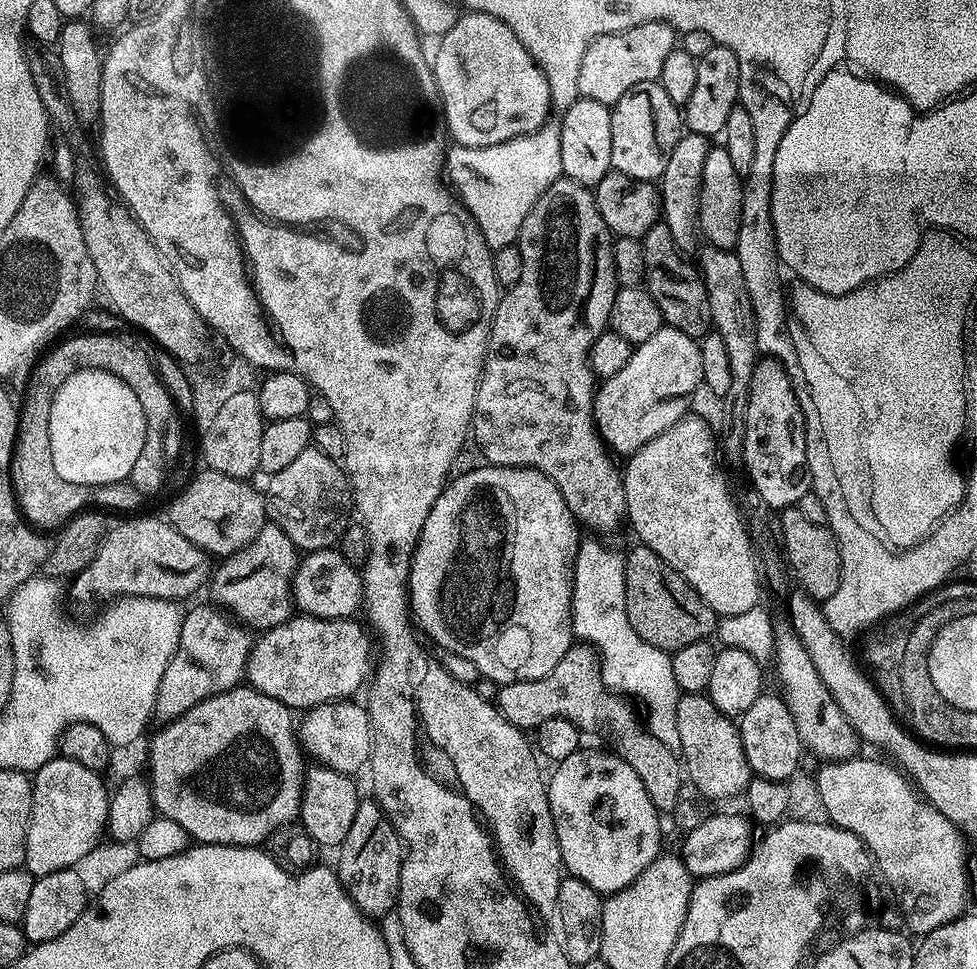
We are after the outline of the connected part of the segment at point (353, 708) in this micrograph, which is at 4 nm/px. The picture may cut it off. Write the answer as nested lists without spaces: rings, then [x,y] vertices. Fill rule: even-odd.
[[[347,699],[333,700],[331,704],[319,704],[317,708],[307,709],[304,721],[298,724],[298,740],[303,751],[309,757],[313,756],[317,765],[330,768],[336,772],[355,774],[360,767],[369,763],[372,755],[372,724],[368,721],[368,713],[363,707],[360,708],[356,702],[349,702]]]

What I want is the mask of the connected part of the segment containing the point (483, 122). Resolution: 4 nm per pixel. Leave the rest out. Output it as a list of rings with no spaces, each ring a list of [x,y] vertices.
[[[468,10],[465,13],[445,36],[439,37],[436,57],[433,55],[430,60],[440,100],[444,104],[449,137],[462,148],[485,148],[525,136],[549,123],[548,112],[553,111],[550,86],[526,46],[518,42],[518,34],[514,34],[506,22],[485,12]]]

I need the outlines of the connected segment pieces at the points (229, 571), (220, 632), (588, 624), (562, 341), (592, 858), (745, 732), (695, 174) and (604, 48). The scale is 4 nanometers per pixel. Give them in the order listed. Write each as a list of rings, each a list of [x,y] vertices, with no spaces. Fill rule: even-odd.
[[[265,523],[264,529],[252,539],[242,550],[238,550],[232,556],[225,556],[215,565],[210,576],[210,589],[217,605],[225,613],[231,614],[241,625],[249,629],[267,630],[287,622],[294,612],[292,598],[292,575],[296,572],[298,563],[298,549],[290,538],[274,523]]]
[[[211,607],[192,608],[184,612],[178,650],[174,650],[166,666],[166,674],[162,674],[162,682],[158,682],[154,712],[164,722],[177,720],[194,706],[209,700],[211,696],[229,692],[245,679],[253,637],[248,637],[249,633],[219,607]]]
[[[581,539],[580,549],[576,555],[576,564],[572,567],[572,635],[577,641],[591,644],[600,653],[600,669],[610,674],[620,684],[640,684],[640,696],[648,707],[646,727],[658,738],[658,742],[670,746],[675,753],[680,752],[675,711],[682,695],[678,682],[674,682],[674,666],[669,653],[660,648],[650,646],[630,626],[630,618],[626,618],[626,582],[624,581],[624,556],[611,552],[604,544],[596,540]]]
[[[561,178],[544,191],[534,202],[530,214],[520,227],[520,239],[518,247],[522,254],[522,278],[512,288],[507,289],[501,295],[500,305],[496,307],[496,313],[492,319],[492,333],[488,336],[488,355],[484,358],[484,373],[480,376],[480,385],[476,395],[476,413],[472,416],[471,435],[476,436],[476,444],[480,452],[485,456],[489,465],[497,468],[536,468],[542,474],[546,474],[558,486],[566,506],[570,506],[573,516],[585,529],[593,528],[596,532],[612,532],[621,523],[625,523],[628,515],[626,506],[626,490],[624,489],[624,477],[621,465],[615,464],[613,453],[604,443],[600,433],[596,430],[596,419],[592,416],[596,402],[596,389],[598,377],[592,373],[592,367],[588,361],[594,342],[609,327],[612,319],[612,307],[618,291],[616,271],[614,270],[614,258],[612,257],[612,245],[614,237],[609,232],[606,222],[602,222],[602,214],[598,214],[596,197],[585,185],[567,178]]]
[[[581,750],[570,754],[570,758],[559,761],[556,768],[546,780],[550,814],[554,818],[556,837],[560,847],[560,858],[567,875],[576,876],[595,892],[611,894],[630,886],[661,855],[660,820],[654,802],[650,802],[650,794],[646,794],[646,786],[642,786],[642,778],[626,766],[620,756],[611,751],[587,752]]]
[[[760,695],[754,706],[750,706],[750,710],[739,717],[738,725],[746,758],[757,777],[784,782],[789,779],[787,776],[795,774],[796,767],[800,764],[800,752],[802,753],[800,735],[787,704],[779,695]]]
[[[685,131],[678,146],[670,150],[670,162],[658,181],[662,223],[670,230],[676,247],[689,250],[698,240],[698,221],[700,218],[700,187],[702,186],[702,166],[706,166],[706,154],[710,147],[709,137]]]
[[[647,20],[630,30],[602,34],[588,44],[582,54],[582,67],[578,70],[578,90],[586,100],[613,105],[638,82],[659,81],[666,54],[677,47],[677,33],[661,20]]]

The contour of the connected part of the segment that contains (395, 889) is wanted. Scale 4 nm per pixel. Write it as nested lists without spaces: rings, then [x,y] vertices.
[[[375,799],[359,801],[354,822],[339,846],[338,855],[340,857],[334,863],[335,874],[362,915],[381,918],[397,907],[400,899],[400,867],[404,864],[402,841]]]

